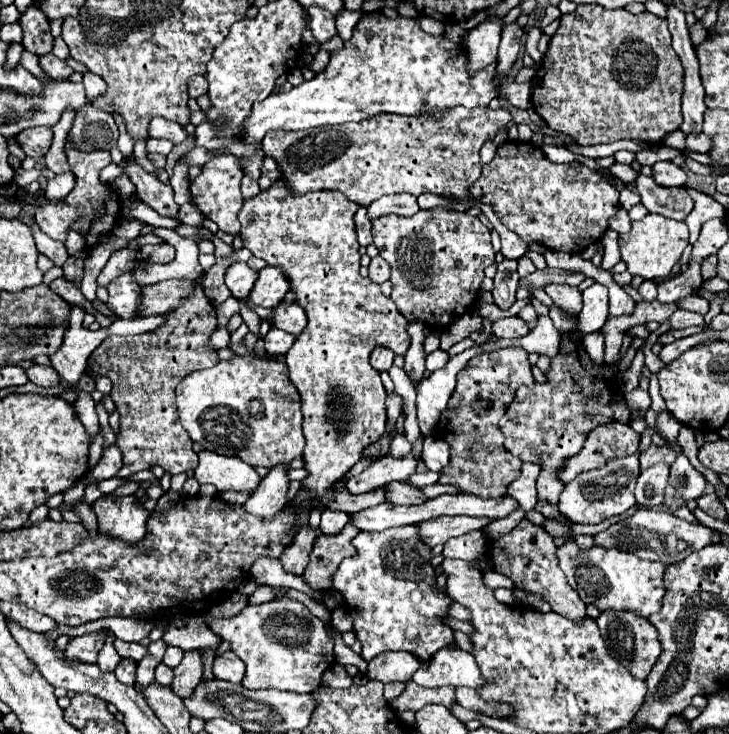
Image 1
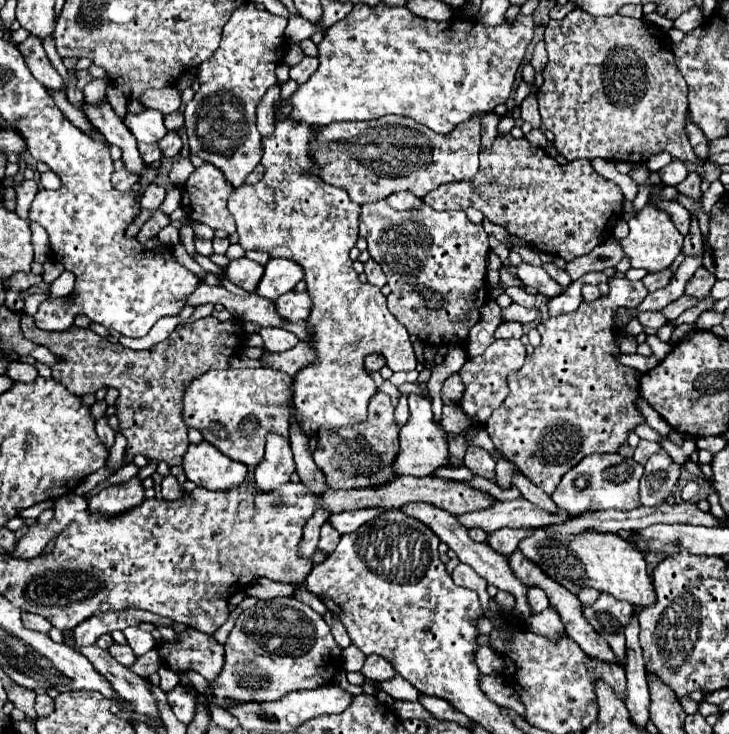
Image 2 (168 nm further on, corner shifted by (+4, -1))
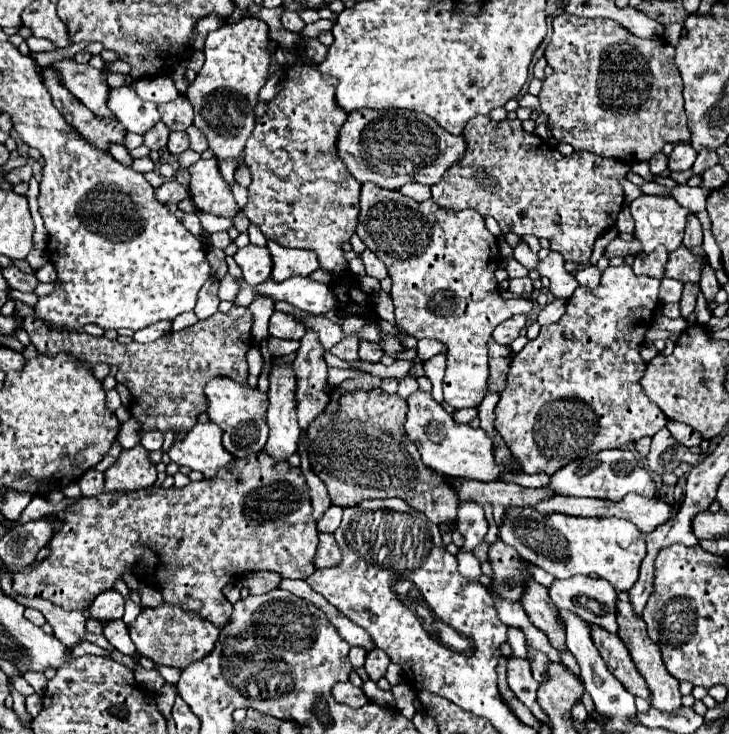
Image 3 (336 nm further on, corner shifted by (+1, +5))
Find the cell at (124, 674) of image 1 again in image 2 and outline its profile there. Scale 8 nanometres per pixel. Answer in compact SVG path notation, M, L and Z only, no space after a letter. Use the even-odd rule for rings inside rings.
M111 644L109 646L109 654L123 666L131 666L135 662L135 656L133 656L133 650L127 646L127 644Z

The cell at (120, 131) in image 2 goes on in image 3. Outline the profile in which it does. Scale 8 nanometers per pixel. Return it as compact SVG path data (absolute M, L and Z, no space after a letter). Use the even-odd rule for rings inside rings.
M62 60L52 64L60 72L62 84L98 118L116 120L116 116L108 108L110 86L106 84L100 70L90 68L88 64L76 64L74 60Z

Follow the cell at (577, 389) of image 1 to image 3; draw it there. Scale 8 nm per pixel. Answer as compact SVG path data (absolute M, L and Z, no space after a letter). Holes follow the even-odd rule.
M628 264L608 266L596 290L578 286L568 300L566 314L554 324L542 326L538 338L530 340L514 356L508 386L496 406L496 430L508 442L522 472L552 476L572 460L606 448L628 446L644 436L654 436L666 426L668 418L648 400L640 386L640 378L646 372L646 362L640 358L640 342L644 342L644 332L654 320L658 288L658 278L636 276Z

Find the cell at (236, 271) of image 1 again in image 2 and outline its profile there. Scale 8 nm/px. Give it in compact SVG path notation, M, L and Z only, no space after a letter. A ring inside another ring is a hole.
M239 258L239 260L233 260L227 268L225 268L229 280L237 286L241 286L243 290L247 292L253 292L263 276L263 266L249 260L249 258Z

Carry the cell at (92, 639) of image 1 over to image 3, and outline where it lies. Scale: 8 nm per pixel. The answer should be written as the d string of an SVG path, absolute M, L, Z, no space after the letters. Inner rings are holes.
M110 590L100 594L90 610L88 610L88 618L100 620L100 622L112 622L112 620L120 620L124 614L124 598L120 596L120 592Z

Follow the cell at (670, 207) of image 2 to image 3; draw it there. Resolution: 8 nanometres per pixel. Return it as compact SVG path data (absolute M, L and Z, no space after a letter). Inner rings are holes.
M688 214L686 218L686 230L684 230L684 246L696 246L702 244L702 224L696 214Z

